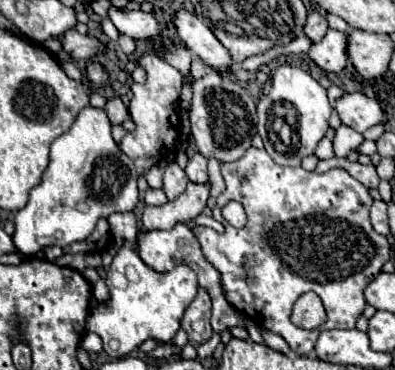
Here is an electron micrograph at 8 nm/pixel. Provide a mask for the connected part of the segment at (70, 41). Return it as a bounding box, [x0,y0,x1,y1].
[62,29,102,59]

